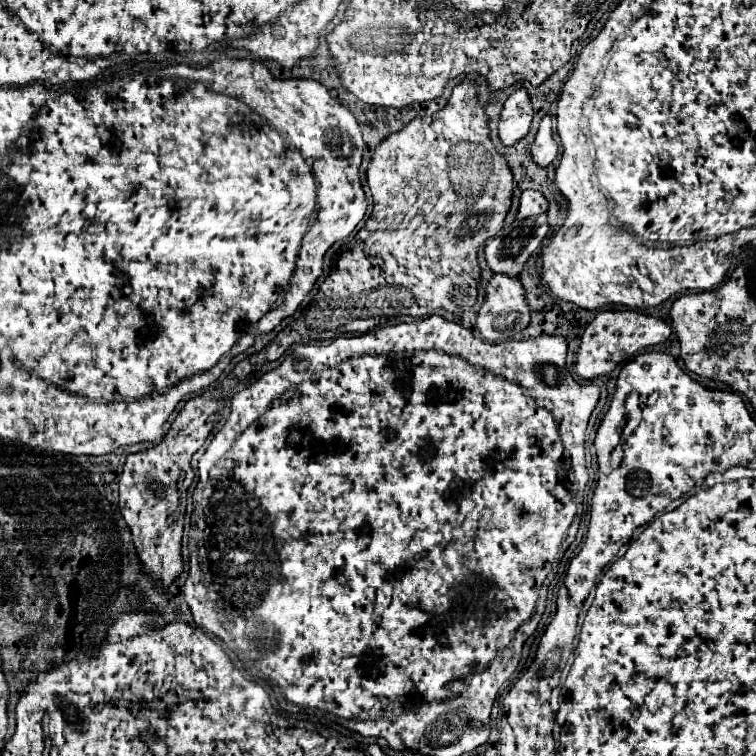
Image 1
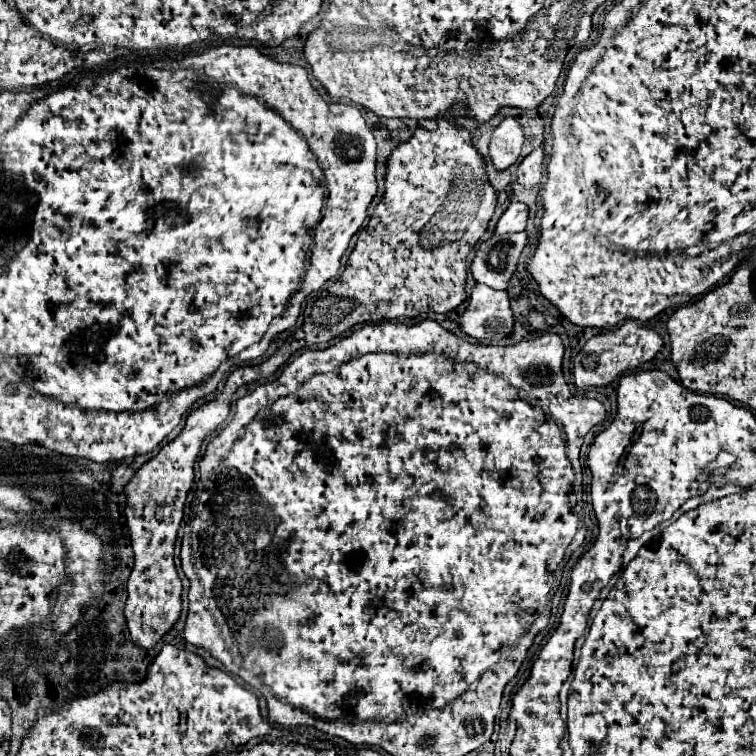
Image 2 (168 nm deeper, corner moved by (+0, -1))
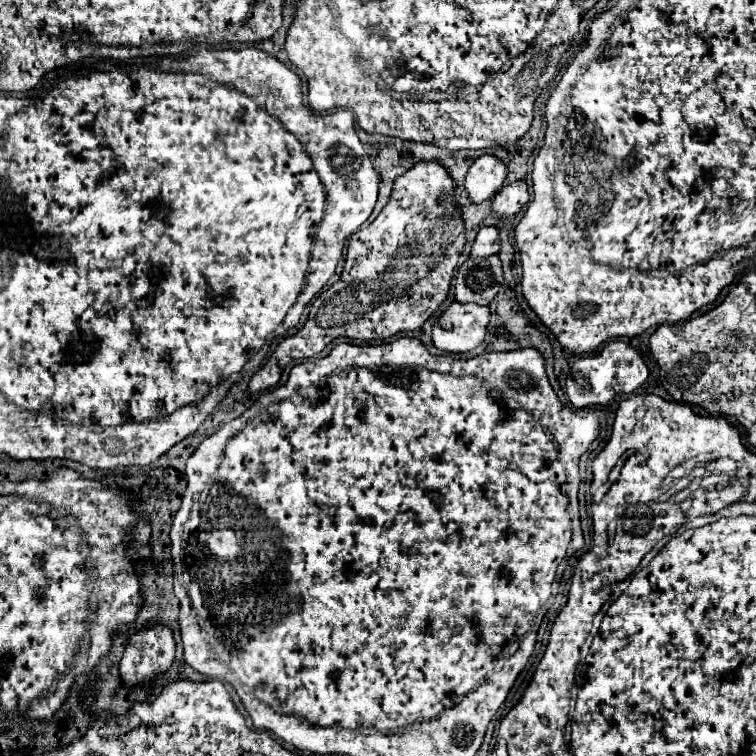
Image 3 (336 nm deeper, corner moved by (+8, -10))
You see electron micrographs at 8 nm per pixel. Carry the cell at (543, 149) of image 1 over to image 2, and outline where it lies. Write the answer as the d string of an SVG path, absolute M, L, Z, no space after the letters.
M541 145L519 163L519 167L517 167L519 183L525 187L535 187L543 175L543 161L545 161L545 149Z

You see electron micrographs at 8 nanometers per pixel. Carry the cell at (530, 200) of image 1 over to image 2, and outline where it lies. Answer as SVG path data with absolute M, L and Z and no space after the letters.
M523 201L511 203L507 207L507 211L503 213L503 217L497 223L495 233L503 235L503 233L515 233L515 231L523 231L527 227L527 219L529 219L529 207Z

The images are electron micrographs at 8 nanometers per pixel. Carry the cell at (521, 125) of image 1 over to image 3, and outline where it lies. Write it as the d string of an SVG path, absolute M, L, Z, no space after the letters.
M491 154L479 156L469 166L463 184L471 204L481 204L491 196L495 196L501 190L505 176L507 176L507 166L501 160L497 160Z

